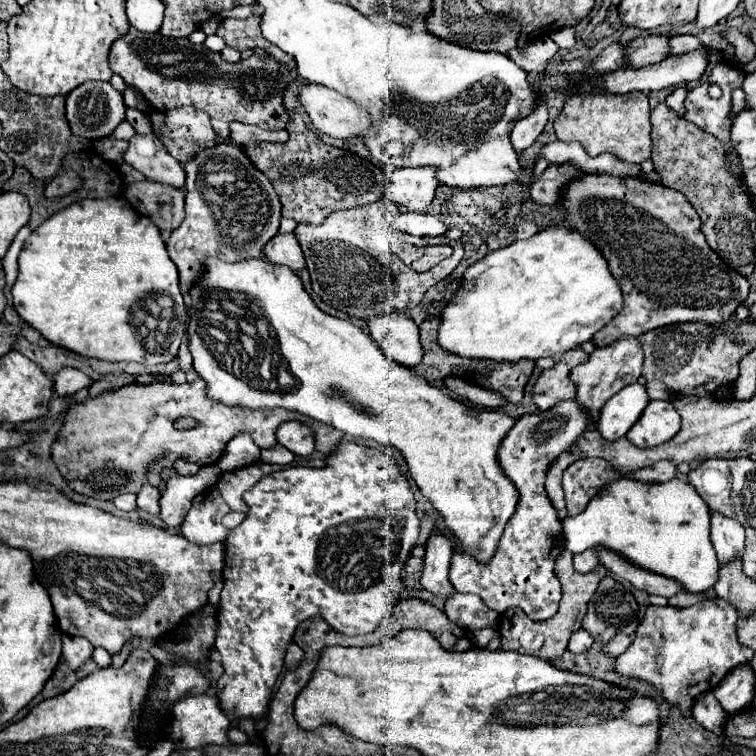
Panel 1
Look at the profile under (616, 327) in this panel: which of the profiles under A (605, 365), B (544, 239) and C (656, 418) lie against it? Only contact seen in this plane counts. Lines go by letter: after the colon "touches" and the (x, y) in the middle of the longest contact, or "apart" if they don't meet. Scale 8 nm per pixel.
A: touches (617, 339)
B: touches (609, 270)
C: apart

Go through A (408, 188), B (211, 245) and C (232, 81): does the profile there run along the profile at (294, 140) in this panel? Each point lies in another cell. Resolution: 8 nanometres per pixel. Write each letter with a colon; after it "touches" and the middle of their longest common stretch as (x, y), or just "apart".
A: touches (385, 187)
B: touches (266, 177)
C: touches (287, 121)

